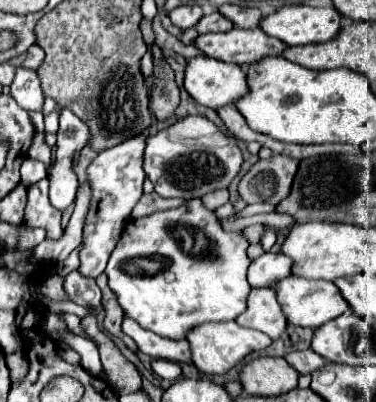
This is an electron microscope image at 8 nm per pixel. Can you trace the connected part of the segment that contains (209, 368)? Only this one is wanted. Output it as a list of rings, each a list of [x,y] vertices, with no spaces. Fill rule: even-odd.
[[[236,321],[198,325],[198,327],[190,329],[190,333],[186,335],[186,339],[190,343],[192,363],[196,365],[198,371],[210,373],[210,375],[222,375],[222,373],[226,373],[228,369],[232,369],[238,361],[242,361],[252,351],[260,351],[260,349],[264,349],[264,347],[268,347],[272,343],[272,339],[268,335],[264,335],[260,331],[254,331],[254,329],[240,327]]]

